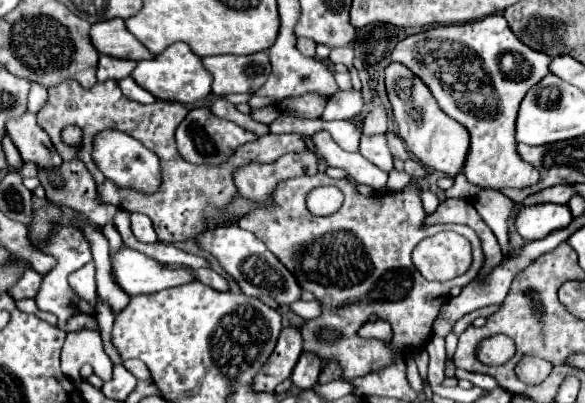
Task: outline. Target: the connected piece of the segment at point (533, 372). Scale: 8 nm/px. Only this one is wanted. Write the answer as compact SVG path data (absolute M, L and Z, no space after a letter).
M525 356L519 362L519 366L515 366L515 372L517 372L519 380L525 384L541 384L547 378L547 374L551 372L551 364L541 358Z

